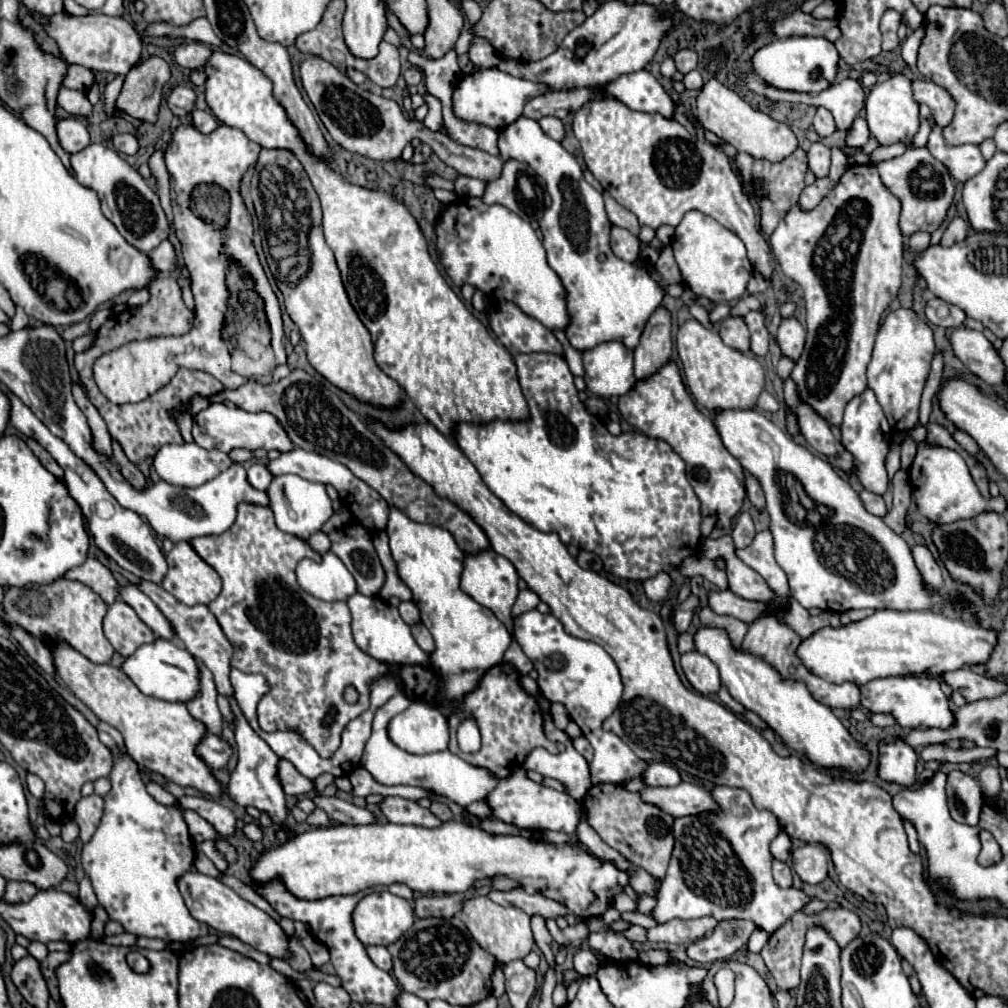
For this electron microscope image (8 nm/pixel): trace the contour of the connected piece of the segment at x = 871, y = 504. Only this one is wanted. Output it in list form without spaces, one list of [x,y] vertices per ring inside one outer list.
[[[861,491],[859,497],[861,497],[861,501],[869,513],[873,513],[875,517],[885,517],[887,507],[885,507],[885,501],[881,495],[875,495],[871,491]]]

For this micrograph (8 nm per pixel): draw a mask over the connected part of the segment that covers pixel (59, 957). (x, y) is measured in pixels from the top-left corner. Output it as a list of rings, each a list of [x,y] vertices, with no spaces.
[[[49,953],[49,955],[41,961],[41,973],[43,973],[45,981],[47,981],[49,993],[51,993],[53,1001],[55,1001],[55,1003],[59,1003],[59,1005],[61,1005],[61,1001],[59,1001],[59,993],[57,993],[57,979],[55,979],[53,969],[55,969],[57,965],[61,965],[61,961],[65,961],[65,957],[69,957],[69,955],[67,955],[67,953]]]

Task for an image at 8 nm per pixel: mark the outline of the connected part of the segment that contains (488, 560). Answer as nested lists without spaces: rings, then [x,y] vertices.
[[[493,549],[475,553],[475,555],[467,555],[463,561],[463,573],[461,573],[461,591],[467,593],[471,599],[475,599],[479,605],[491,609],[495,613],[495,617],[507,627],[507,631],[513,635],[513,617],[511,617],[511,607],[517,599],[517,583],[519,583],[519,575],[513,567],[513,563],[509,559],[505,559],[503,555],[495,553]]]

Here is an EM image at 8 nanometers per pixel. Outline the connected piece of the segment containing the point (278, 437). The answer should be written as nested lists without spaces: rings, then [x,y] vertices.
[[[213,403],[207,409],[199,411],[193,417],[193,441],[203,449],[217,449],[223,453],[231,453],[233,449],[279,449],[289,451],[293,449],[293,443],[289,441],[287,433],[277,425],[277,419],[269,413],[249,413],[243,409],[229,409],[223,403]]]

